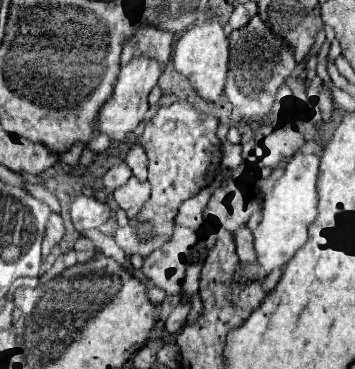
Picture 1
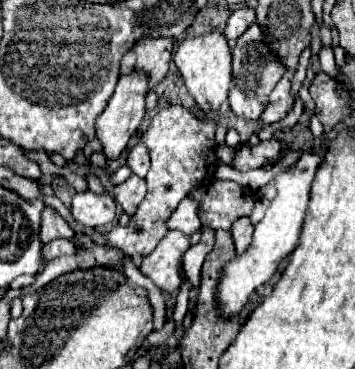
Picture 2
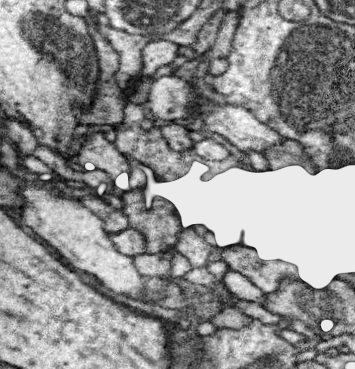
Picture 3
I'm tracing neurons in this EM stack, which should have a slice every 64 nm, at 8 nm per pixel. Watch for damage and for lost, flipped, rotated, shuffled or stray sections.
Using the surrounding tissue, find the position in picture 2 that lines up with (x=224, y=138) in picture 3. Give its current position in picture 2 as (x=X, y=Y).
(x=126, y=144)

